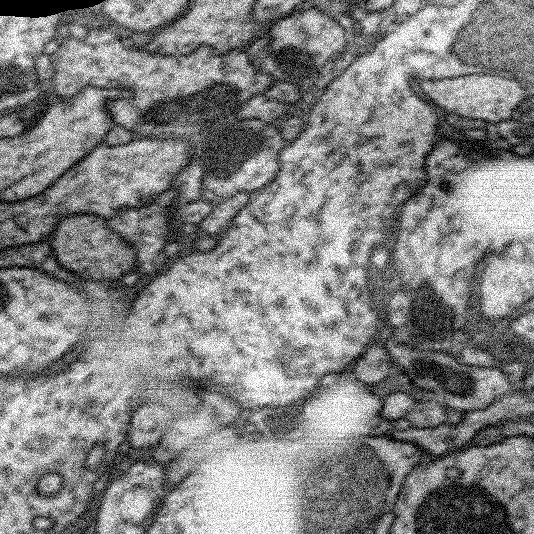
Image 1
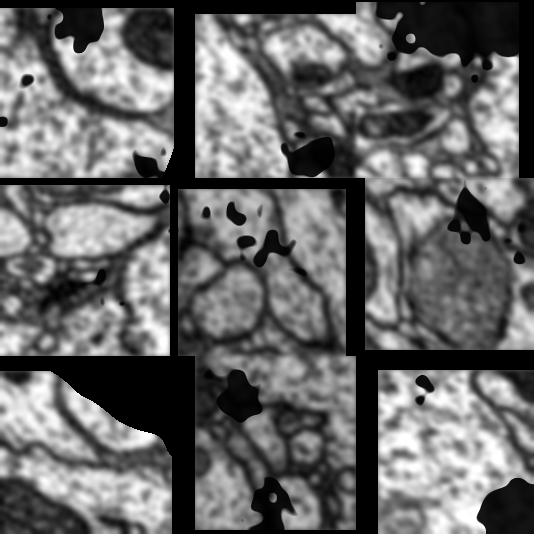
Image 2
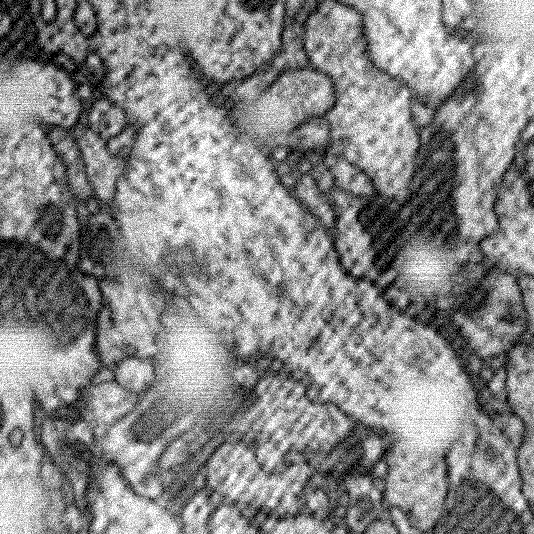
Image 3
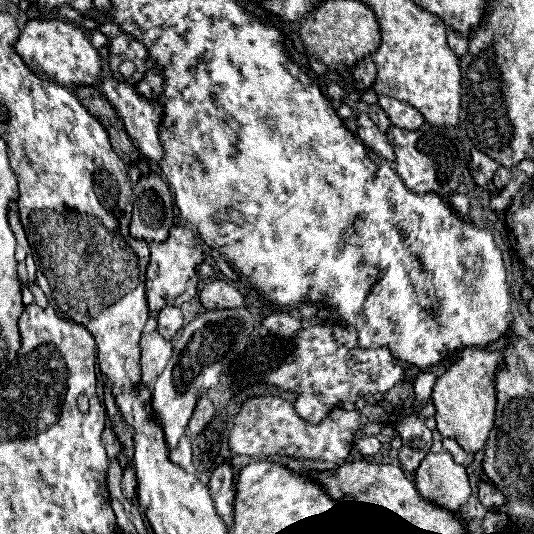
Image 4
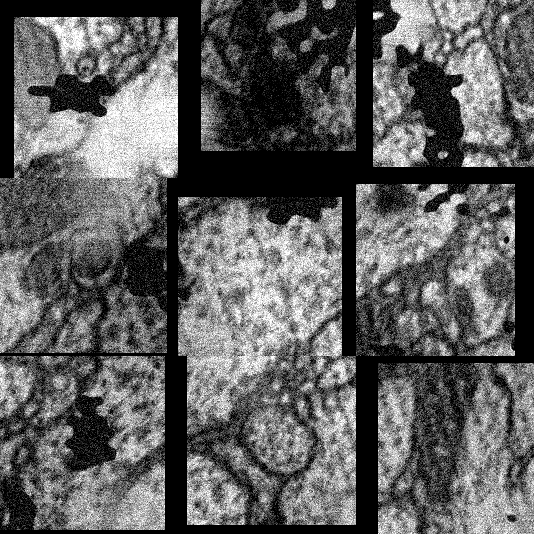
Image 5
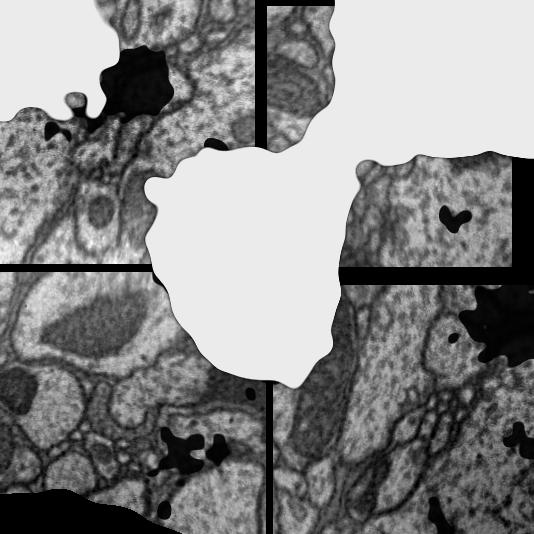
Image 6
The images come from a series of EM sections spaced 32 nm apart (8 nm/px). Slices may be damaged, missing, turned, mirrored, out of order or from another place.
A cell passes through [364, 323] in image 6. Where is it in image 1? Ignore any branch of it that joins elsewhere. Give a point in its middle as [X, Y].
[117, 135]

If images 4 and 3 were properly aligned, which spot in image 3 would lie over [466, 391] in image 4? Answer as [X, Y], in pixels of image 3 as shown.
[421, 462]

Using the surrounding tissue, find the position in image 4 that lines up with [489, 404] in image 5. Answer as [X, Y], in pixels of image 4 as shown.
[530, 115]

